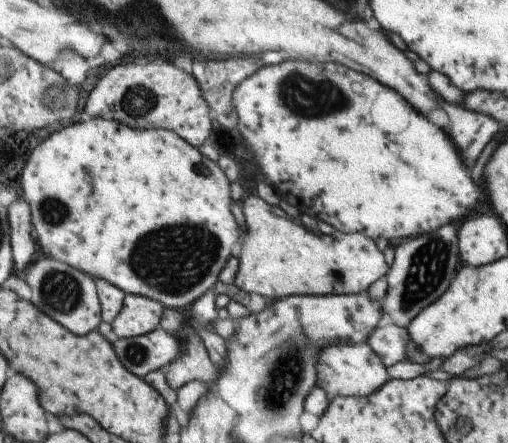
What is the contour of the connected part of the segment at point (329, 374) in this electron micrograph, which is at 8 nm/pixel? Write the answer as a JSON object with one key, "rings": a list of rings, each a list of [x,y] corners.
{"rings":[[[367,342],[333,345],[323,351],[318,366],[318,385],[327,391],[332,402],[340,395],[350,397],[371,396],[390,381],[388,368]]]}

